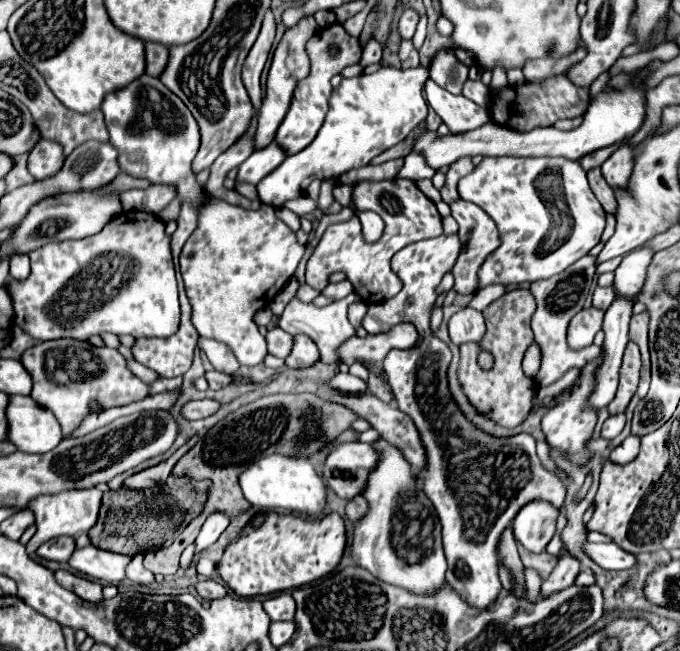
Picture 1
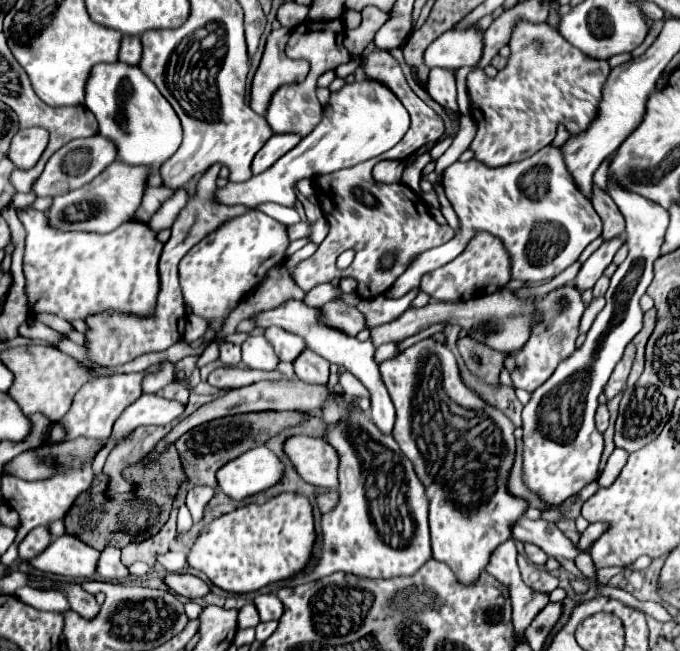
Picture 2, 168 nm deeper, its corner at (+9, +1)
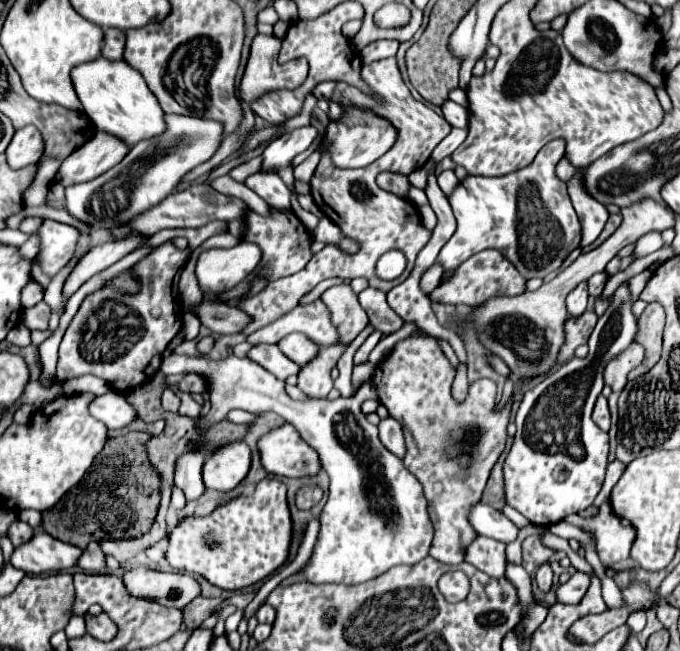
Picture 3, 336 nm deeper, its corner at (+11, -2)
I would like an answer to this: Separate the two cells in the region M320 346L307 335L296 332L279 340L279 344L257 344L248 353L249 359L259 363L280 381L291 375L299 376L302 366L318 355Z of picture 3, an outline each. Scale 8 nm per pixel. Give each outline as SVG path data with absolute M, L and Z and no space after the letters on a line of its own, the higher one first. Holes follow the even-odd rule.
M299 332L291 333L280 339L278 346L287 358L302 366L310 363L310 360L317 356L318 351L320 351L320 346L317 343Z
M257 344L248 353L249 359L259 363L280 381L286 381L291 375L299 376L302 365L287 358L278 344Z

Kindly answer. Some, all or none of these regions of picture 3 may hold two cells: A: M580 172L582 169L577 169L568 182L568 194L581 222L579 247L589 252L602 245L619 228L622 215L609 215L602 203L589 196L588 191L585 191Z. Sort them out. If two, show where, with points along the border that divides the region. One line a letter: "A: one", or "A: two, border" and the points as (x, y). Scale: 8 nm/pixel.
A: two, border (610, 215), (595, 240), (584, 248)

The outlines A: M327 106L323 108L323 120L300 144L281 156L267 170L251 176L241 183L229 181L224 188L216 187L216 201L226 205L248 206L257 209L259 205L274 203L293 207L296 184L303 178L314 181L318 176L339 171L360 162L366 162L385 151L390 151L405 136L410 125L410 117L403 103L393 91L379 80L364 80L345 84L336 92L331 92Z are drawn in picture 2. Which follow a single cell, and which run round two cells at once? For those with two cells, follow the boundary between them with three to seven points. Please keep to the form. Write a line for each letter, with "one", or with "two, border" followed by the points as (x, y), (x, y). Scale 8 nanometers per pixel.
A: one

